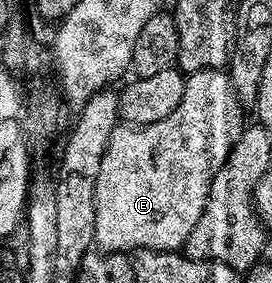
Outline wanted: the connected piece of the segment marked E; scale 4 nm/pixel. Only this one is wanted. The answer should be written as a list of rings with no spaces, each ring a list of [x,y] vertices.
[[[226,69],[198,70],[186,75],[186,79],[181,104],[177,104],[177,108],[173,108],[165,120],[144,126],[120,124],[113,128],[105,156],[101,156],[101,169],[97,172],[95,189],[95,246],[100,251],[109,254],[127,254],[140,250],[179,252],[186,247],[189,232],[197,228],[209,200],[213,176],[217,176],[233,144],[237,144],[245,119],[244,107],[239,95],[231,87],[231,75]]]

